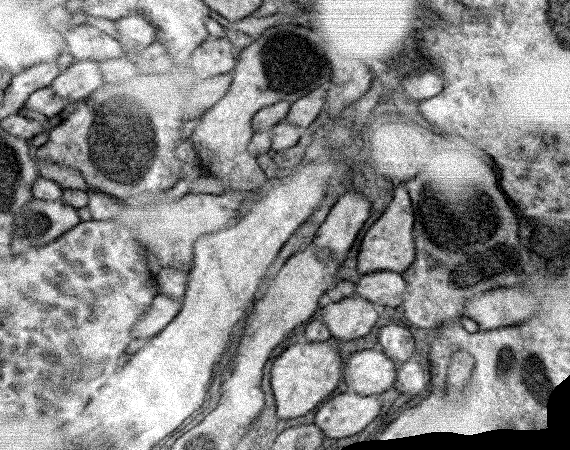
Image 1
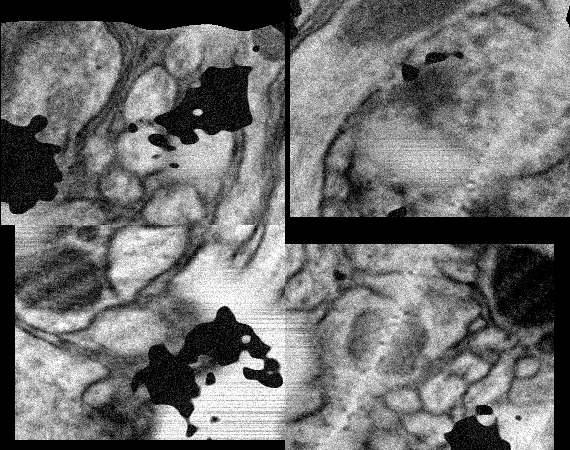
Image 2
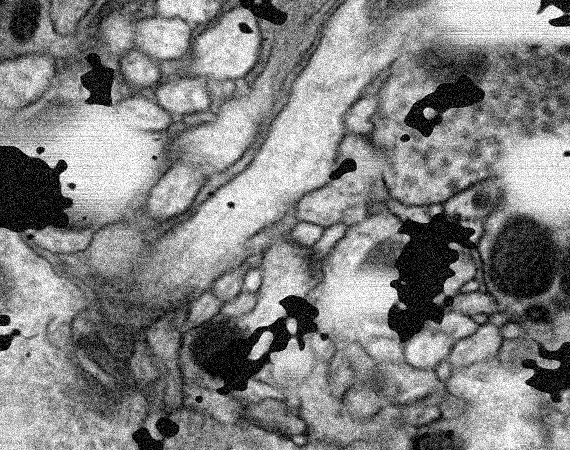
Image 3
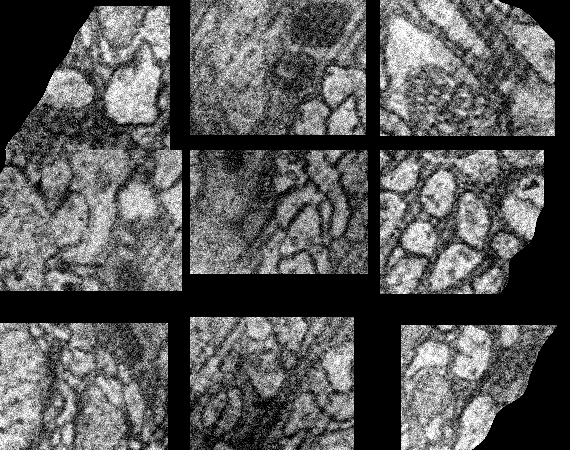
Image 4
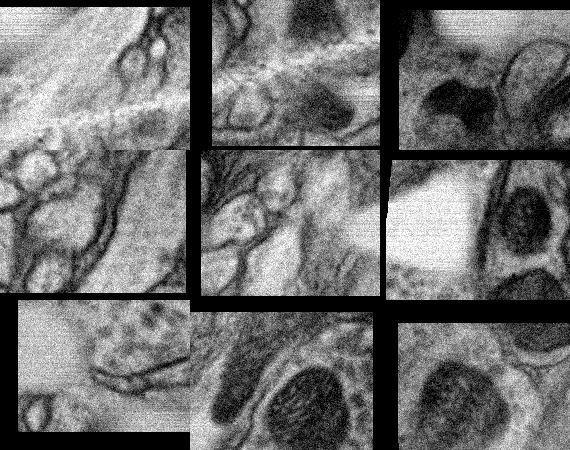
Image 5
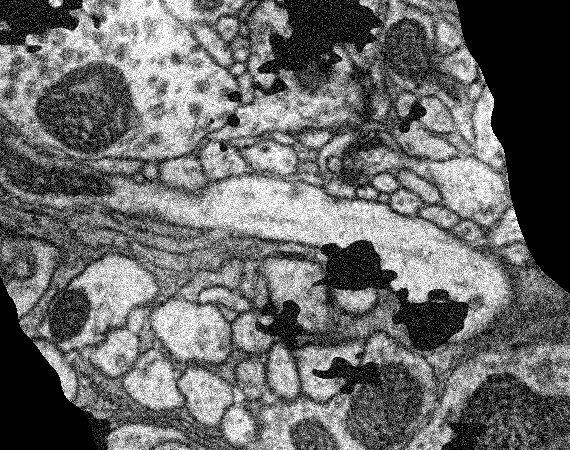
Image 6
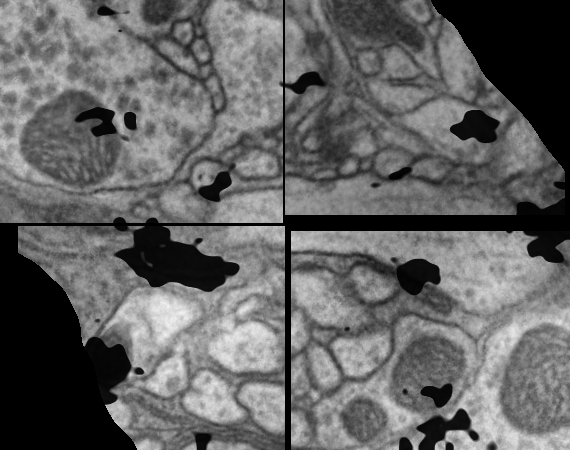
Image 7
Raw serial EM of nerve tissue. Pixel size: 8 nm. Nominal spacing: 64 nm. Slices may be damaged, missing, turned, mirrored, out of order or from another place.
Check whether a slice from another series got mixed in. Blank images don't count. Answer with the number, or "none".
4

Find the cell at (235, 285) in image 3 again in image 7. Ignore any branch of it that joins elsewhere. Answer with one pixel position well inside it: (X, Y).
(390, 161)

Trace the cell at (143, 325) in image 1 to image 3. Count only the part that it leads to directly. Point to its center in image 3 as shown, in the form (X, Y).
(360, 123)

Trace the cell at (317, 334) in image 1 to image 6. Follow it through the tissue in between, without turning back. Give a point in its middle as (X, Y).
(231, 303)

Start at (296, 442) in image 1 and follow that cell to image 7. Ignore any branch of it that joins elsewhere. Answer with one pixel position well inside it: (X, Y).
(171, 376)

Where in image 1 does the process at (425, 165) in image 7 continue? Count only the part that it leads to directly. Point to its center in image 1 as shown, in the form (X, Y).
(303, 112)

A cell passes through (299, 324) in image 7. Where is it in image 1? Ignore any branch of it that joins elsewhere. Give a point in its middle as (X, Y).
(348, 320)

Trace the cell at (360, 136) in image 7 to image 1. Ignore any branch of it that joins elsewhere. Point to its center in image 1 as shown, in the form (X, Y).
(258, 145)

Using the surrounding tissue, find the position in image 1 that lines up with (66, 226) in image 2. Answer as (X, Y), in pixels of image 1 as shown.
(452, 271)

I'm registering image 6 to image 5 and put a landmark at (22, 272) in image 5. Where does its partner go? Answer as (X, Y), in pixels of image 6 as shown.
(349, 325)

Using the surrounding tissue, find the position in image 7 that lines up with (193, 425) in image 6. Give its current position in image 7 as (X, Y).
(261, 435)

